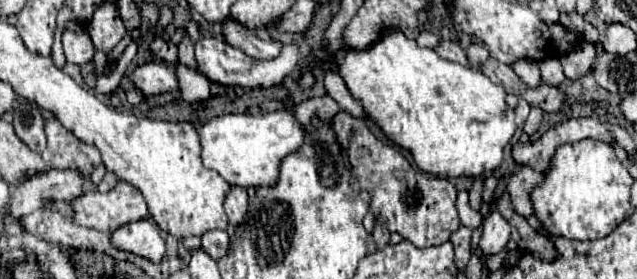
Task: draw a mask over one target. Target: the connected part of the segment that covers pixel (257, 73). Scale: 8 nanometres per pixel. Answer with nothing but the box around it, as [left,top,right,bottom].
[196,38,298,88]

